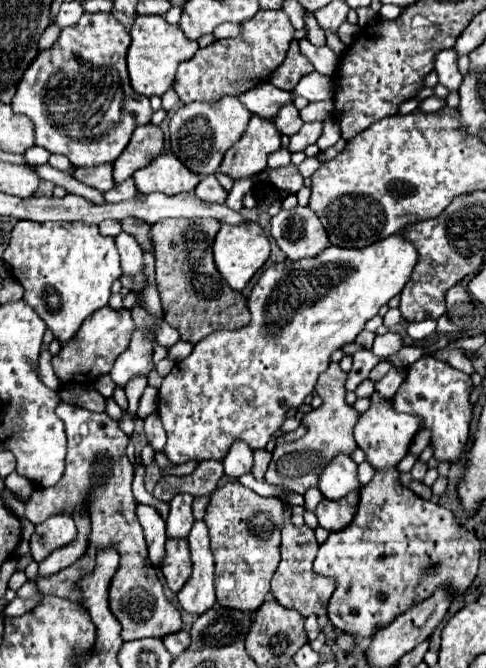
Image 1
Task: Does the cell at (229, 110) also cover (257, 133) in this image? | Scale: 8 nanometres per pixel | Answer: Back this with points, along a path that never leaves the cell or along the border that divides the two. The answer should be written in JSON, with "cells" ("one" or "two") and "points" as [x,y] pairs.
{"cells":"two","points":[[218,171],[226,152],[235,143],[238,143],[242,136],[245,136],[253,115]]}

